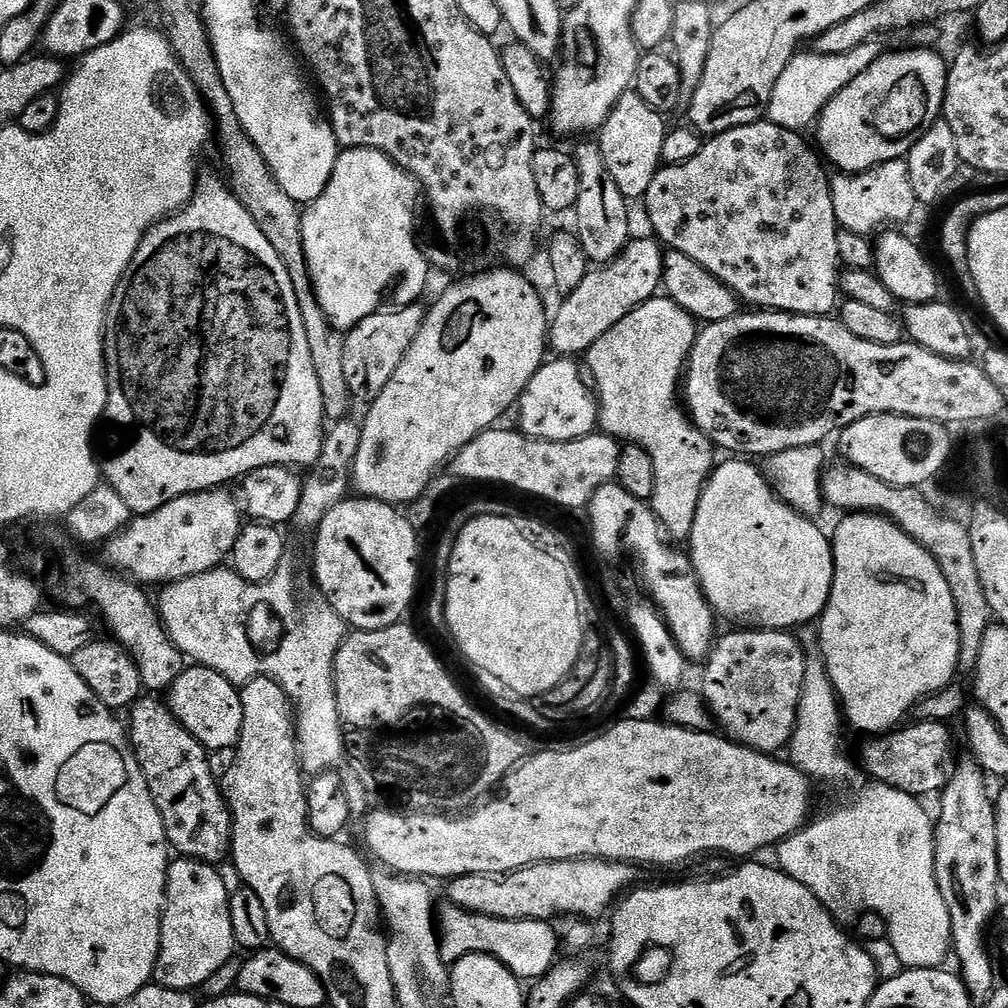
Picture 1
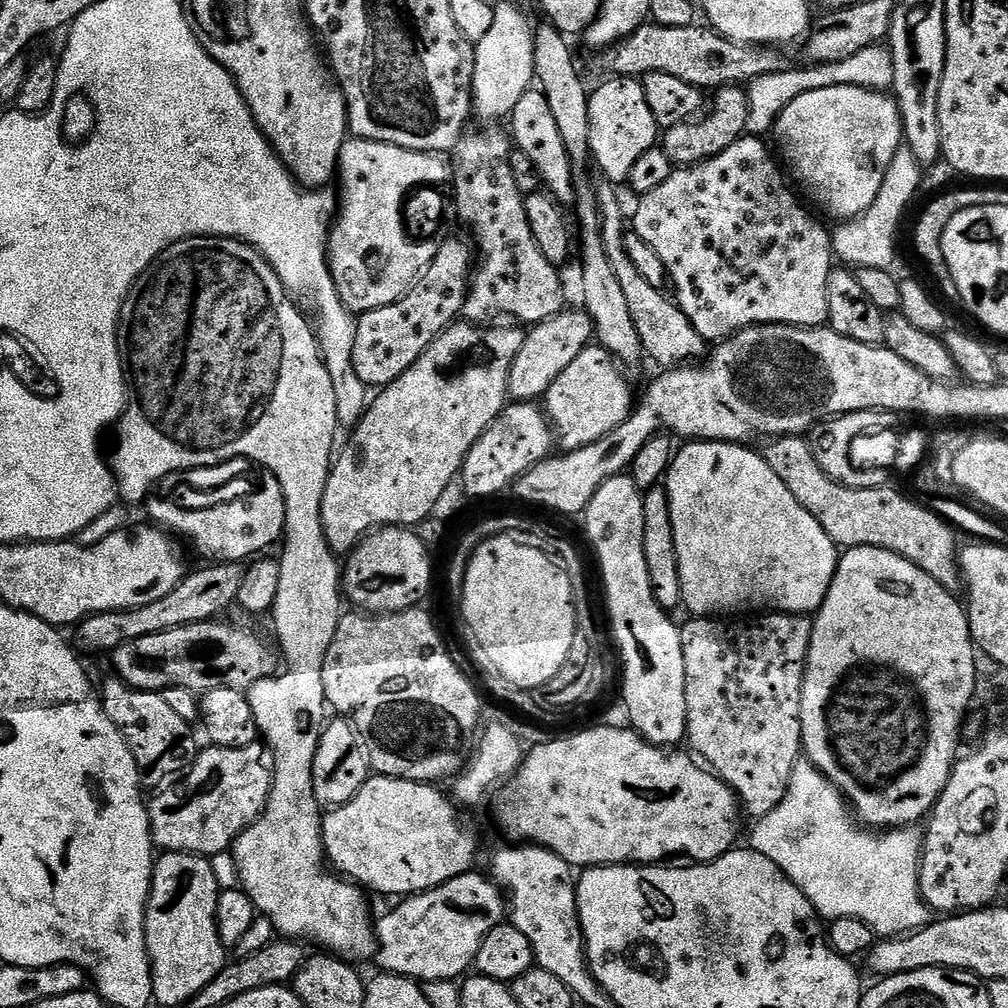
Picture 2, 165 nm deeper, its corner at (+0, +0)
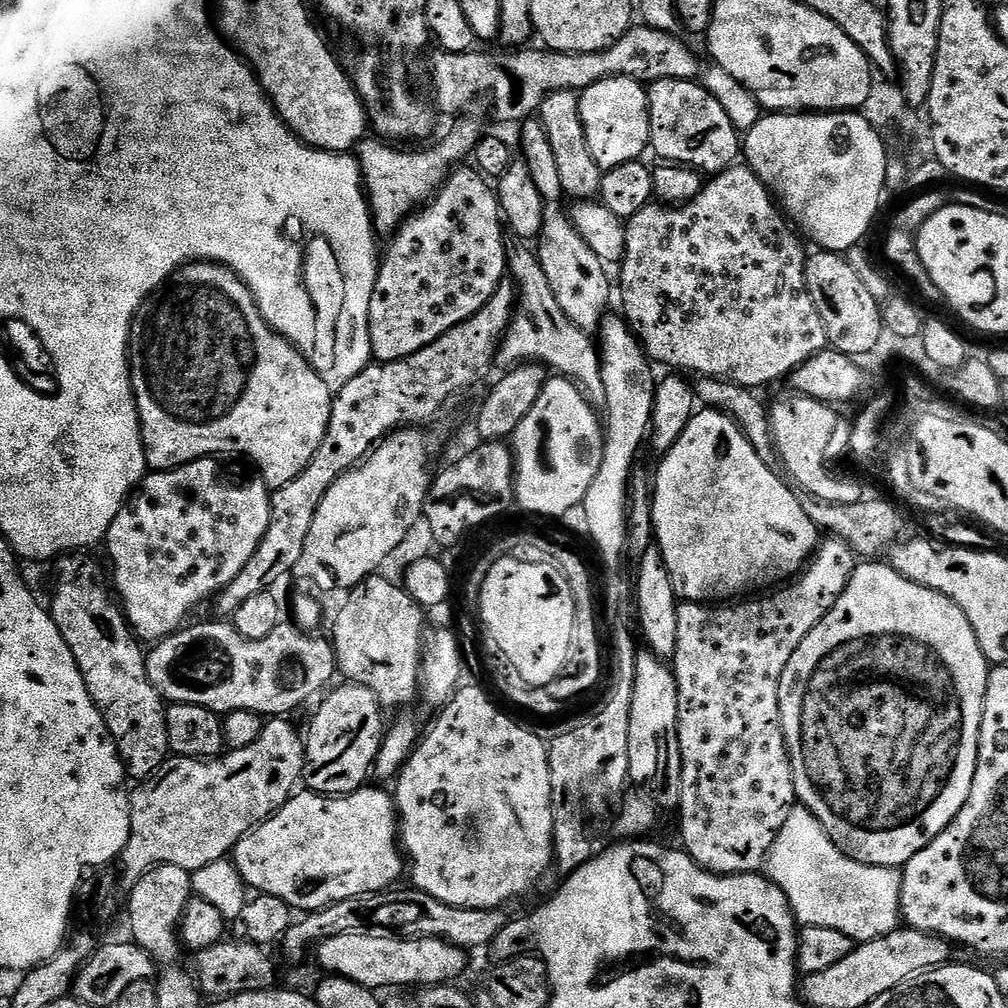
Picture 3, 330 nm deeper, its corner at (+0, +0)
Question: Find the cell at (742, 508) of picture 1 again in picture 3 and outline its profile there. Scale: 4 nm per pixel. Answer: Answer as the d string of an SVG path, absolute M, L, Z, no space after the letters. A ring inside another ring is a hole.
M709 407L697 411L695 415L693 415L691 422L686 426L682 438L678 438L678 442L674 442L674 446L670 451L663 453L661 460L664 461L661 462L660 469L656 472L656 480L654 476L654 491L651 493L652 531L654 533L655 543L658 545L662 558L664 559L664 569L670 574L670 582L674 586L677 597L679 597L681 601L690 604L728 602L733 598L740 598L745 594L755 593L757 590L768 590L773 586L779 585L781 582L791 581L793 577L811 561L818 543L816 523L806 514L801 497L799 495L796 497L795 494L771 472L773 469L770 465L766 462L762 462L762 458L758 458L754 446L750 446L746 434L728 413Z

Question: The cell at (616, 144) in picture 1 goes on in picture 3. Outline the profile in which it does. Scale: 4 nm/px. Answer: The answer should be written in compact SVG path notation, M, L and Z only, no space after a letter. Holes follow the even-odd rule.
M612 76L583 89L580 114L589 148L597 166L603 170L617 168L631 160L640 160L652 142L652 109L648 106L648 88L631 76Z

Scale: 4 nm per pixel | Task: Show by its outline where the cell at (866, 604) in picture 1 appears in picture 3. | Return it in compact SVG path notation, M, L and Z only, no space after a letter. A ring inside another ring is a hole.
M864 562L854 570L846 590L830 614L826 614L826 618L822 618L806 638L802 638L802 646L794 650L794 658L790 658L790 666L786 666L780 683L780 721L792 763L797 801L818 818L829 838L851 860L873 864L875 868L903 869L918 850L938 838L938 834L954 822L966 804L966 798L970 798L970 786L978 766L978 742L990 665L978 646L978 638L966 614L958 610L951 598L907 580L892 569L891 563L876 563L880 562Z

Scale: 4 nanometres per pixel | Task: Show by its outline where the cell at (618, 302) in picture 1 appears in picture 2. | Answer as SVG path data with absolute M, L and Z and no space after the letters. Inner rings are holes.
M562 310L549 320L542 321L525 335L522 350L518 350L508 375L508 394L513 401L539 401L554 378L558 378L558 374L562 374L562 370L566 370L566 366L570 366L570 362L574 362L574 358L578 358L578 354L582 354L582 350L593 343L594 329L587 311L568 311Z

